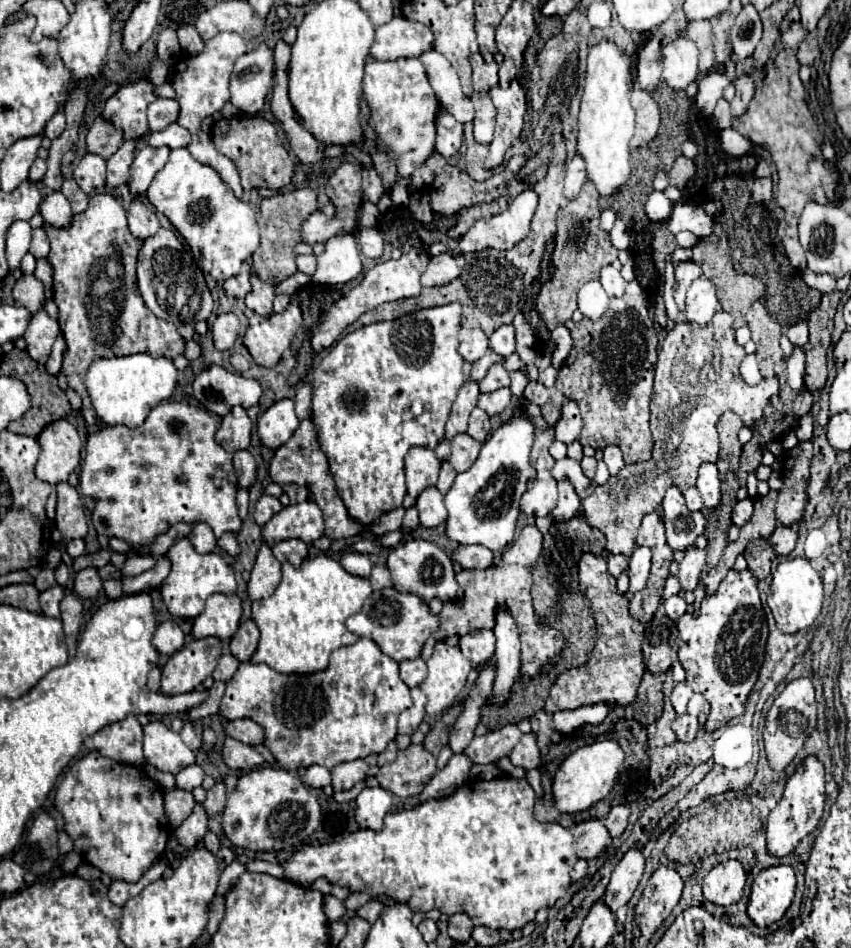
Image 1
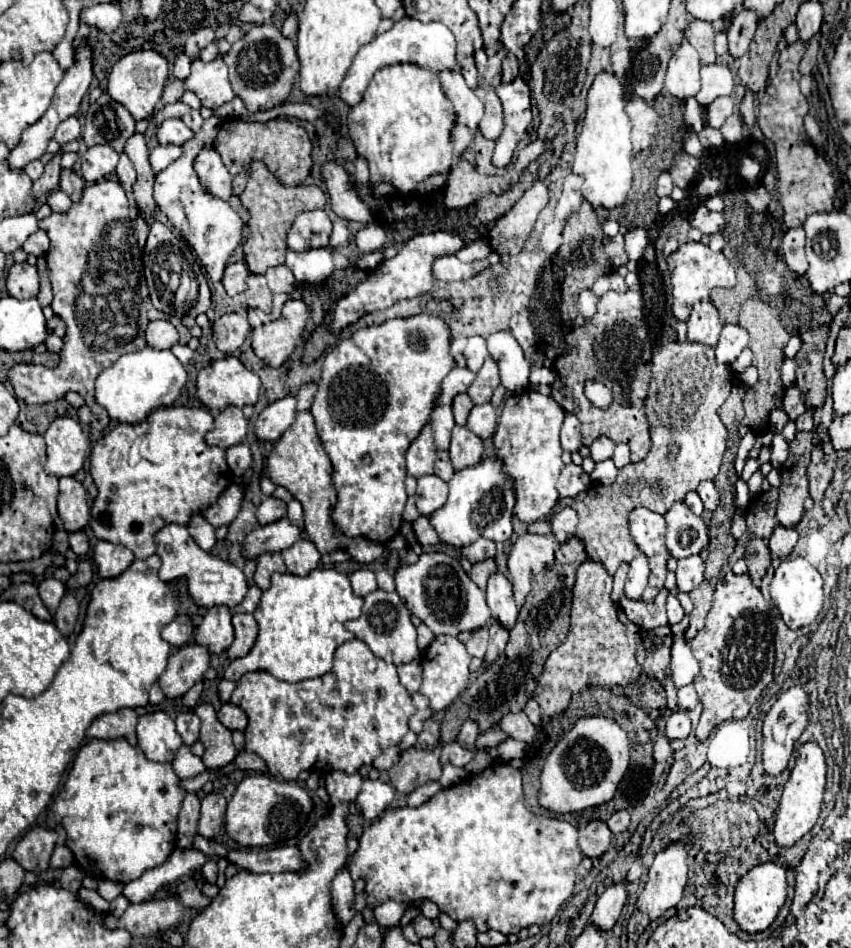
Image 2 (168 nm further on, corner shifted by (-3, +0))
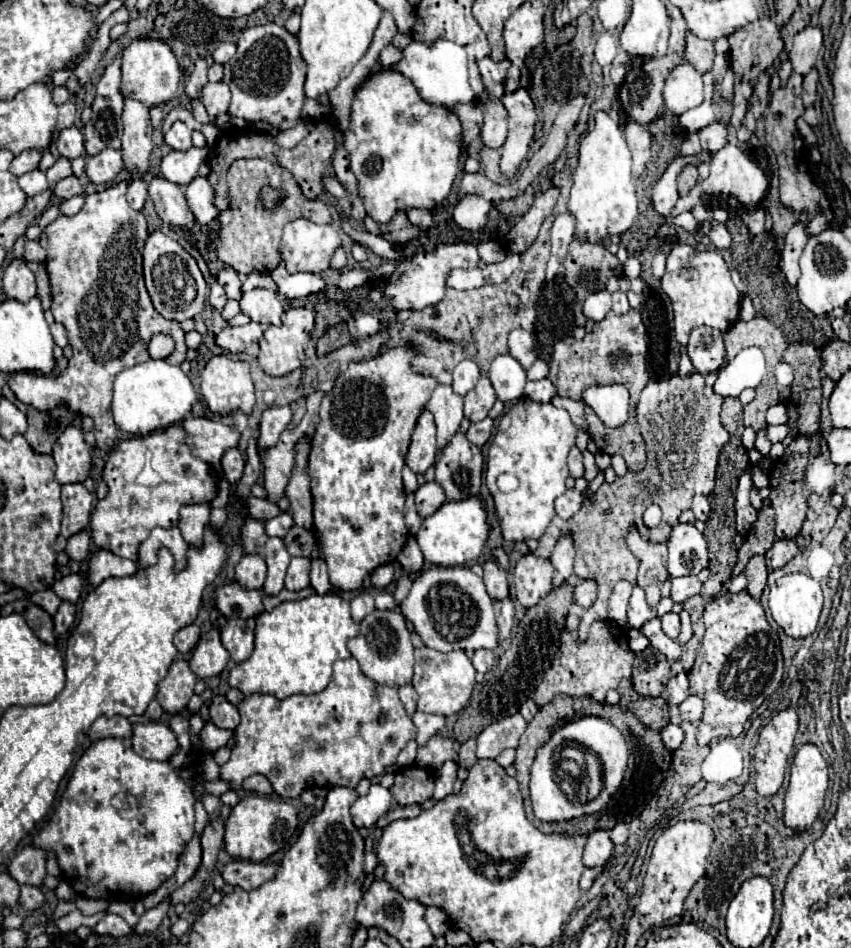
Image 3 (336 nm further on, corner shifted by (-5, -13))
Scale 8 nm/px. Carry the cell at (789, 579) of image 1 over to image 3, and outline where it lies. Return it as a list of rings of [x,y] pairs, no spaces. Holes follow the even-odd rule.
[[[802,572],[786,574],[786,576],[778,578],[776,584],[770,588],[768,606],[770,606],[772,618],[788,636],[806,638],[806,636],[814,634],[814,630],[818,626],[818,618],[820,618],[820,610],[822,610],[822,588],[808,574],[802,574]]]

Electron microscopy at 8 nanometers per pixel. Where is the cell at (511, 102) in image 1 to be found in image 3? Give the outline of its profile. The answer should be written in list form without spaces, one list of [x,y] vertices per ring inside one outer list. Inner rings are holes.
[[[524,88],[504,94],[502,104],[510,116],[510,130],[508,130],[508,140],[502,146],[500,172],[506,178],[512,178],[516,174],[520,162],[526,158],[528,146],[534,138],[536,110],[534,110],[532,98],[528,96],[528,92]]]

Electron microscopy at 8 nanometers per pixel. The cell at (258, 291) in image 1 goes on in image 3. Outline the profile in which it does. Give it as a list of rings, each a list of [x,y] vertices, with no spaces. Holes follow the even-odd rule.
[[[262,288],[244,292],[244,296],[240,300],[240,308],[254,322],[260,322],[264,326],[270,326],[270,324],[278,326],[280,316],[284,314],[284,306],[282,306],[282,302],[278,302],[276,294],[270,290],[262,290]]]

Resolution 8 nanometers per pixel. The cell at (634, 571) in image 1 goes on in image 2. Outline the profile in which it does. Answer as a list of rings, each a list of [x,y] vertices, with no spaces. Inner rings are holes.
[[[638,553],[634,557],[634,561],[630,563],[630,571],[628,571],[628,581],[624,585],[624,595],[632,601],[640,601],[642,599],[642,591],[648,585],[648,575],[650,575],[650,567],[648,567],[648,559],[646,555]]]

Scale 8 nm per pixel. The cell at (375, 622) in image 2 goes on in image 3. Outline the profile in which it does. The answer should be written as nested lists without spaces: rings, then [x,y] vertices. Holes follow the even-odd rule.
[[[374,610],[360,622],[360,634],[348,640],[348,650],[360,662],[360,668],[370,680],[378,684],[390,684],[394,688],[412,682],[414,674],[414,646],[410,642],[410,632],[406,620],[396,610]]]

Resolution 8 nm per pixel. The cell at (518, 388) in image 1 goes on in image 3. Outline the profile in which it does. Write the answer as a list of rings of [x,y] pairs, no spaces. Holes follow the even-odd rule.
[[[500,354],[492,360],[488,378],[490,378],[490,382],[496,390],[498,400],[510,402],[510,400],[516,400],[516,398],[524,396],[526,370],[510,354]]]

